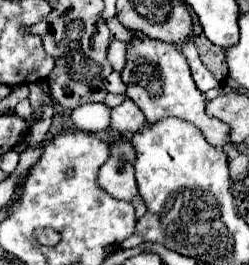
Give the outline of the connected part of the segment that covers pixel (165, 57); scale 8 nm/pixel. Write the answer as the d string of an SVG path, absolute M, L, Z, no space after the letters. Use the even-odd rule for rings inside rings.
M136 32L136 44L128 46L128 62L122 70L122 80L128 86L126 96L142 110L148 124L156 124L166 116L176 116L200 128L200 132L212 146L232 144L230 128L224 122L206 114L206 98L196 88L190 74L190 66L184 54L176 50L176 46L146 38L142 32Z

